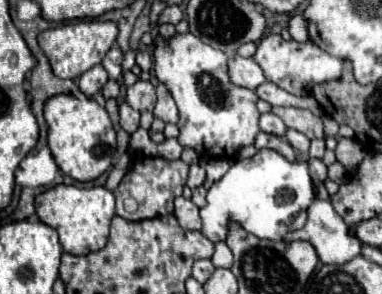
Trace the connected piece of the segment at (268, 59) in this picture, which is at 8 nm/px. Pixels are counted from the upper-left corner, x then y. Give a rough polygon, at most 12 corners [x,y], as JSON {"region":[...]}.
{"region":[[268,35],[254,61],[292,95],[342,75],[340,59]]}

